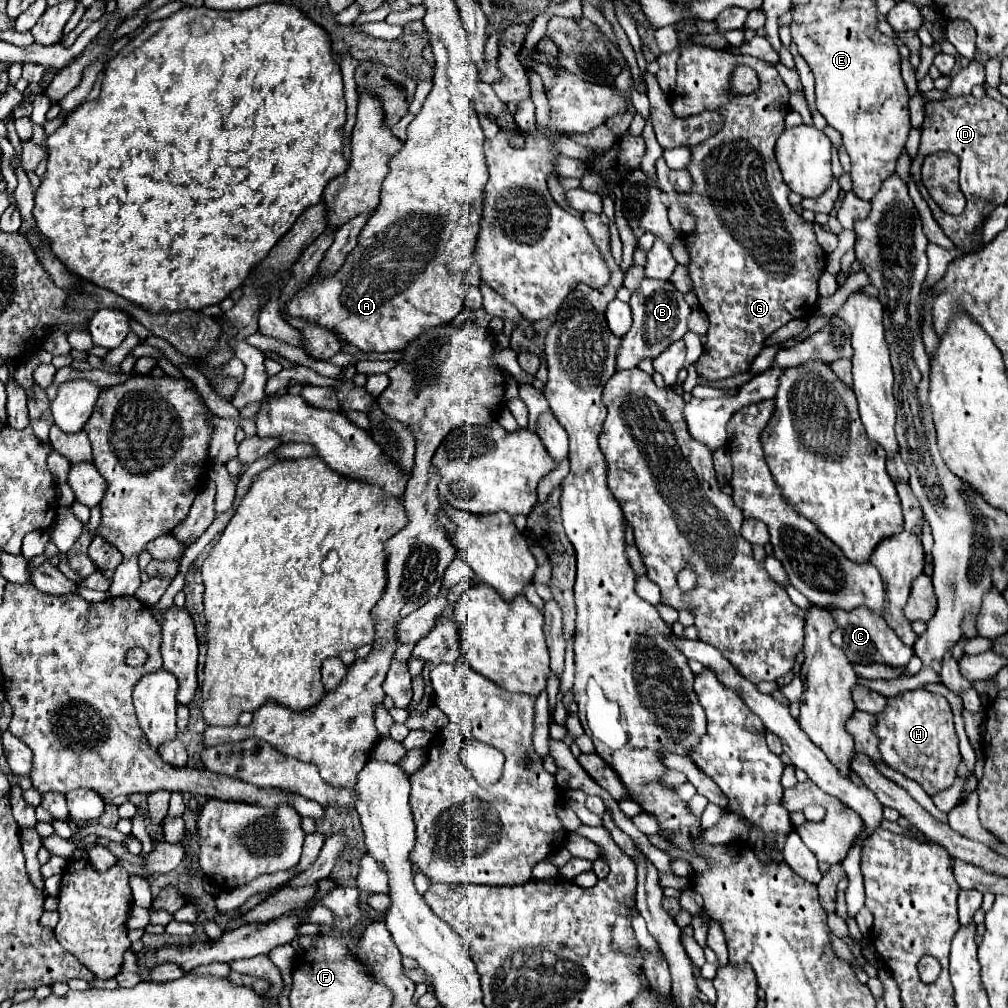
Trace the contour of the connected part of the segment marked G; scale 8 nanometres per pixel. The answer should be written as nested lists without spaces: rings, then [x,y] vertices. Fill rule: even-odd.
[[[694,15],[684,17],[680,21],[680,57],[676,61],[678,75],[676,87],[668,95],[668,101],[676,117],[690,117],[702,111],[714,111],[724,119],[724,125],[718,135],[708,137],[706,141],[702,141],[702,145],[694,145],[694,149],[690,149],[692,159],[686,165],[686,171],[694,179],[694,189],[690,189],[690,193],[678,193],[680,207],[692,213],[696,219],[694,235],[684,235],[684,243],[690,255],[690,263],[686,269],[692,279],[692,291],[696,293],[700,307],[710,319],[704,353],[696,361],[696,371],[708,381],[718,381],[738,373],[746,373],[754,357],[764,349],[766,339],[790,319],[810,319],[816,313],[820,297],[818,279],[826,269],[826,253],[816,241],[812,223],[804,221],[802,215],[792,209],[788,201],[790,187],[784,183],[774,157],[774,145],[784,131],[784,117],[790,109],[788,87],[780,79],[776,67],[762,59],[750,55],[734,55],[724,49],[712,49],[704,45],[686,45],[690,33],[698,33],[696,21],[698,19]],[[738,65],[750,65],[756,71],[760,79],[760,89],[750,95],[728,97],[730,77]]]

